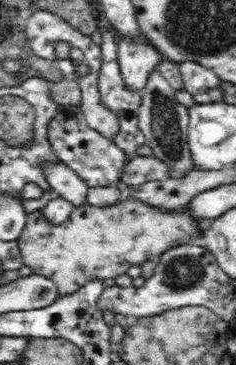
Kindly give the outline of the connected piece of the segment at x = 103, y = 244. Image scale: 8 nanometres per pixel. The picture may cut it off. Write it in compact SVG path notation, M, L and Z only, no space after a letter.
M135 199L119 201L115 206L99 208L89 204L75 207L67 220L55 224L42 210L27 213L25 227L16 241L23 265L31 269L32 274L50 278L56 286L57 298L65 298L91 280L93 277L116 278L128 272L131 265L141 265L148 259L160 257L173 245L190 241L202 228L187 217L187 213L163 213Z

